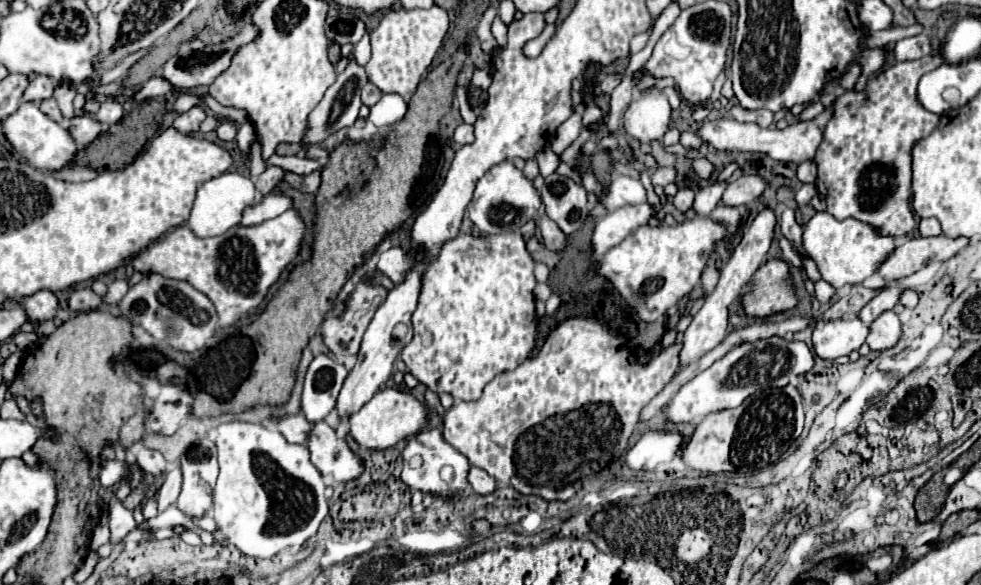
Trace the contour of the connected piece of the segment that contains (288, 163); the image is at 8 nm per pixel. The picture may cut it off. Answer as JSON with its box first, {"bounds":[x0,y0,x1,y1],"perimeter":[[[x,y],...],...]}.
{"bounds":[270,155,320,175],"perimeter":[[[272,155],[270,157],[270,165],[278,165],[282,169],[286,169],[286,171],[300,173],[300,175],[308,175],[308,173],[320,169],[318,161],[306,159],[306,157],[280,157],[280,155]]]}

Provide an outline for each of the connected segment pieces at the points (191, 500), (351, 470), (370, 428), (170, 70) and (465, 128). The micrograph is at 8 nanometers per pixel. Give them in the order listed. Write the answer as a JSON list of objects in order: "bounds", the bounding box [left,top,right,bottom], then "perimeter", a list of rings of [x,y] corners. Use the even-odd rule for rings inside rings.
[{"bounds":[178,441,218,517],"perimeter":[[[202,441],[190,447],[182,457],[182,491],[178,497],[178,509],[192,517],[202,517],[210,503],[212,491],[218,477],[216,445],[212,441]]]},{"bounds":[306,421,362,481],"perimeter":[[[324,421],[314,423],[308,433],[306,447],[310,449],[312,463],[322,475],[334,477],[334,481],[350,481],[362,473],[362,463],[354,457],[348,443],[338,439],[334,429]]]},{"bounds":[350,389,426,451],"perimeter":[[[382,389],[358,413],[350,417],[350,435],[356,439],[360,447],[382,451],[406,437],[412,437],[424,425],[426,425],[426,407],[418,399],[400,389]]]},{"bounds":[162,25,258,89],"perimeter":[[[246,25],[236,37],[224,43],[208,45],[202,51],[190,51],[186,55],[178,53],[164,65],[162,77],[178,89],[208,87],[230,65],[234,51],[256,35],[258,29],[254,25]]]},{"bounds":[454,123,474,145],"perimeter":[[[462,123],[456,133],[454,133],[454,141],[458,145],[466,145],[466,143],[472,143],[474,141],[474,127],[468,125],[468,123]]]}]

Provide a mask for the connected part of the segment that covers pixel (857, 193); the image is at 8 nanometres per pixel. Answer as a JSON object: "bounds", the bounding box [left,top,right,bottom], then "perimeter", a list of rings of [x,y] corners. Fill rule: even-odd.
{"bounds":[814,55,944,237],"perimeter":[[[928,55],[916,61],[906,61],[900,65],[894,65],[890,69],[880,71],[870,83],[866,85],[866,91],[856,93],[848,91],[834,103],[834,117],[824,129],[824,139],[818,147],[818,153],[814,157],[818,165],[818,179],[816,189],[824,191],[824,199],[828,203],[828,213],[836,219],[860,219],[864,223],[870,223],[882,231],[882,235],[894,235],[902,237],[914,229],[914,213],[910,205],[912,189],[912,159],[910,151],[916,141],[930,135],[930,131],[938,125],[938,115],[926,111],[918,99],[916,99],[916,85],[920,77],[936,67],[940,67],[944,59],[940,55]],[[862,95],[870,95],[870,103],[858,103]]]}

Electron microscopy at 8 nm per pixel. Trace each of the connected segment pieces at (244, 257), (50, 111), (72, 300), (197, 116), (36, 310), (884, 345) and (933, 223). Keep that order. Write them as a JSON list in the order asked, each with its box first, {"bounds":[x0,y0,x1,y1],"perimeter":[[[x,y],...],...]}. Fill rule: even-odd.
[{"bounds":[132,209,304,327],"perimeter":[[[288,209],[286,213],[254,227],[230,227],[226,233],[208,239],[196,237],[188,225],[180,225],[140,251],[132,259],[132,267],[144,275],[158,273],[168,279],[190,283],[214,303],[218,311],[218,325],[228,327],[240,317],[256,311],[268,287],[296,257],[302,235],[304,223],[294,209]]]},{"bounds":[40,97,64,123],"perimeter":[[[54,97],[44,99],[44,101],[42,101],[42,105],[40,105],[40,109],[42,109],[46,115],[50,115],[56,123],[64,123],[64,117],[62,117],[62,113],[60,113],[58,103],[56,103],[56,99],[54,99]]]},{"bounds":[68,285,102,313],"perimeter":[[[86,285],[76,287],[76,289],[70,293],[70,297],[68,297],[68,307],[70,307],[72,311],[78,311],[78,313],[92,311],[92,309],[96,309],[96,307],[100,307],[100,305],[102,305],[102,297],[96,295],[96,293],[94,293],[90,287],[86,287]]]},{"bounds":[174,107,206,135],"perimeter":[[[192,107],[190,111],[178,115],[178,119],[174,121],[174,129],[184,135],[190,135],[200,129],[200,123],[204,121],[204,117],[206,117],[206,111],[202,107]]]},{"bounds":[22,291,58,321],"perimeter":[[[38,291],[30,295],[30,299],[22,299],[22,307],[26,307],[26,315],[30,315],[30,321],[48,321],[54,319],[58,309],[58,299],[52,291]]]},{"bounds":[866,311,902,351],"perimeter":[[[884,311],[872,325],[866,343],[872,351],[886,351],[892,349],[898,339],[902,337],[902,325],[894,311]]]},{"bounds":[920,219,942,237],"perimeter":[[[922,219],[920,221],[920,235],[922,237],[932,237],[932,235],[940,235],[942,229],[940,229],[940,223],[938,219]]]}]

